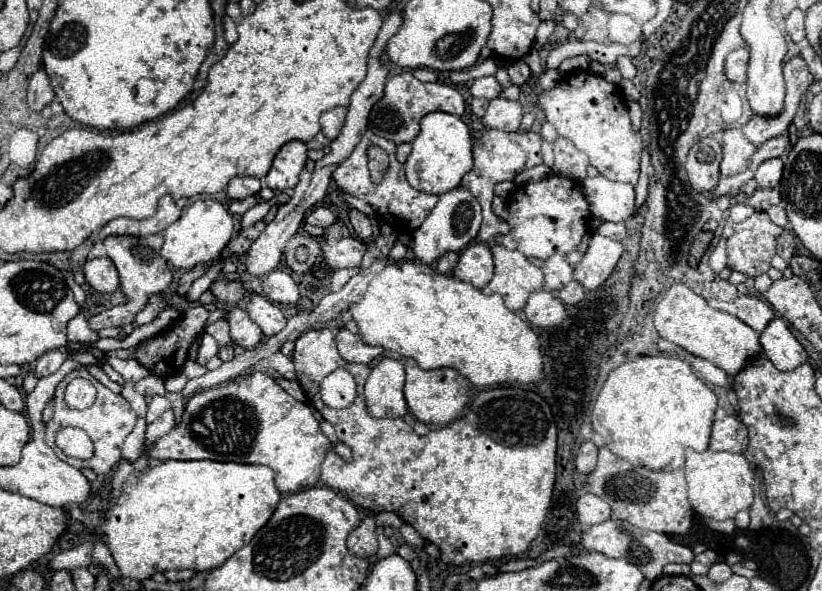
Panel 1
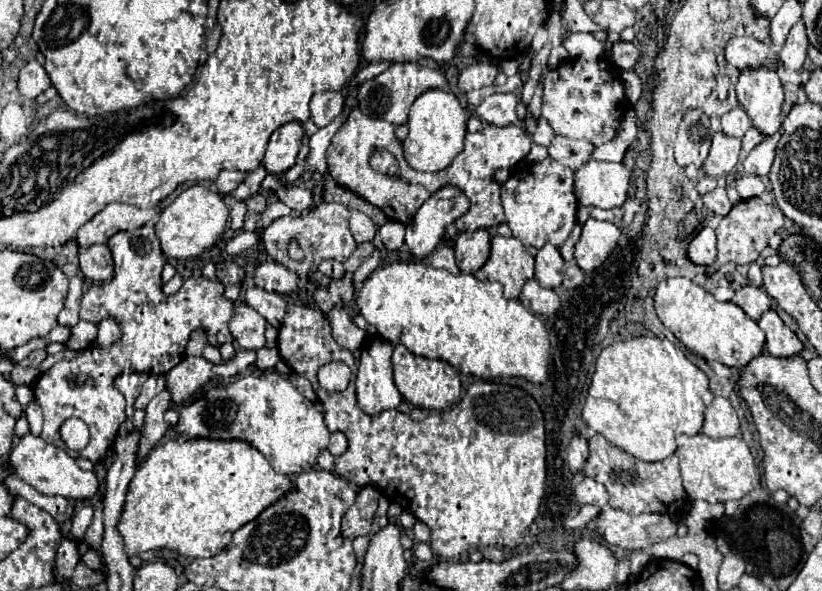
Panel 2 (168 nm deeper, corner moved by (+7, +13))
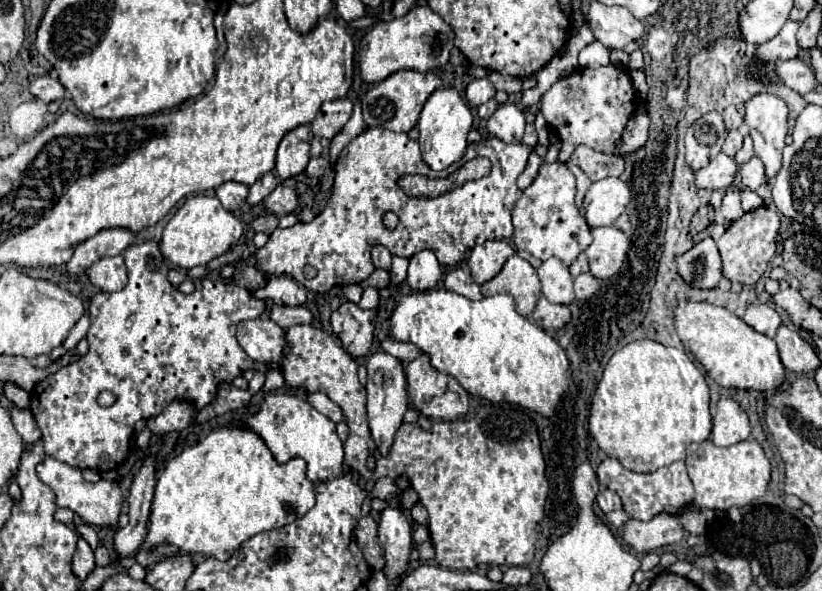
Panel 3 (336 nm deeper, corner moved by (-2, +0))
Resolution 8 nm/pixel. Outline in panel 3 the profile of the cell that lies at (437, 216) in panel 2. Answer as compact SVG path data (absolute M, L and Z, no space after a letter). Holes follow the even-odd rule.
M421 251L411 257L407 283L413 291L433 289L439 279L441 279L441 265L433 251Z

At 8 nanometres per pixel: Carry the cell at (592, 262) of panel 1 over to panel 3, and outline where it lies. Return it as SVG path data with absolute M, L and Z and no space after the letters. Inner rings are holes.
M597 227L591 231L593 243L585 249L591 273L597 279L613 277L625 261L629 239L617 227Z

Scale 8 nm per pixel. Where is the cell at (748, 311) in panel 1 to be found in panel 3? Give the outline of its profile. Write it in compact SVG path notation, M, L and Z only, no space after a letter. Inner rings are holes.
M755 301L755 303L751 303L747 307L743 321L749 327L753 327L755 331L759 331L759 333L763 333L767 337L775 337L777 327L781 325L779 313L771 305L765 305L765 303L759 303L759 301Z

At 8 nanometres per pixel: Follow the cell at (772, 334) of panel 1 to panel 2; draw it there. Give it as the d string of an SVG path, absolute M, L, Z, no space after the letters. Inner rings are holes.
M768 310L758 322L758 326L766 332L766 352L772 356L796 356L804 348L796 334L792 334L792 330L784 326L784 322L774 310Z

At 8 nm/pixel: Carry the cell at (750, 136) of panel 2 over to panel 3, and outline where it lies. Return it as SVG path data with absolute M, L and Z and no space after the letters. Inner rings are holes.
M745 135L743 147L737 151L735 161L737 161L737 163L745 163L745 161L749 161L749 157L753 157L753 155L755 155L755 151L753 151L753 141L751 141L749 135Z

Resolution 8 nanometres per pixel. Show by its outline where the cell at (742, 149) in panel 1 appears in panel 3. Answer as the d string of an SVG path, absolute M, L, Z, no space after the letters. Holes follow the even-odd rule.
M719 153L711 159L711 163L699 171L695 171L695 185L703 189L727 189L737 175L737 161L725 153Z

